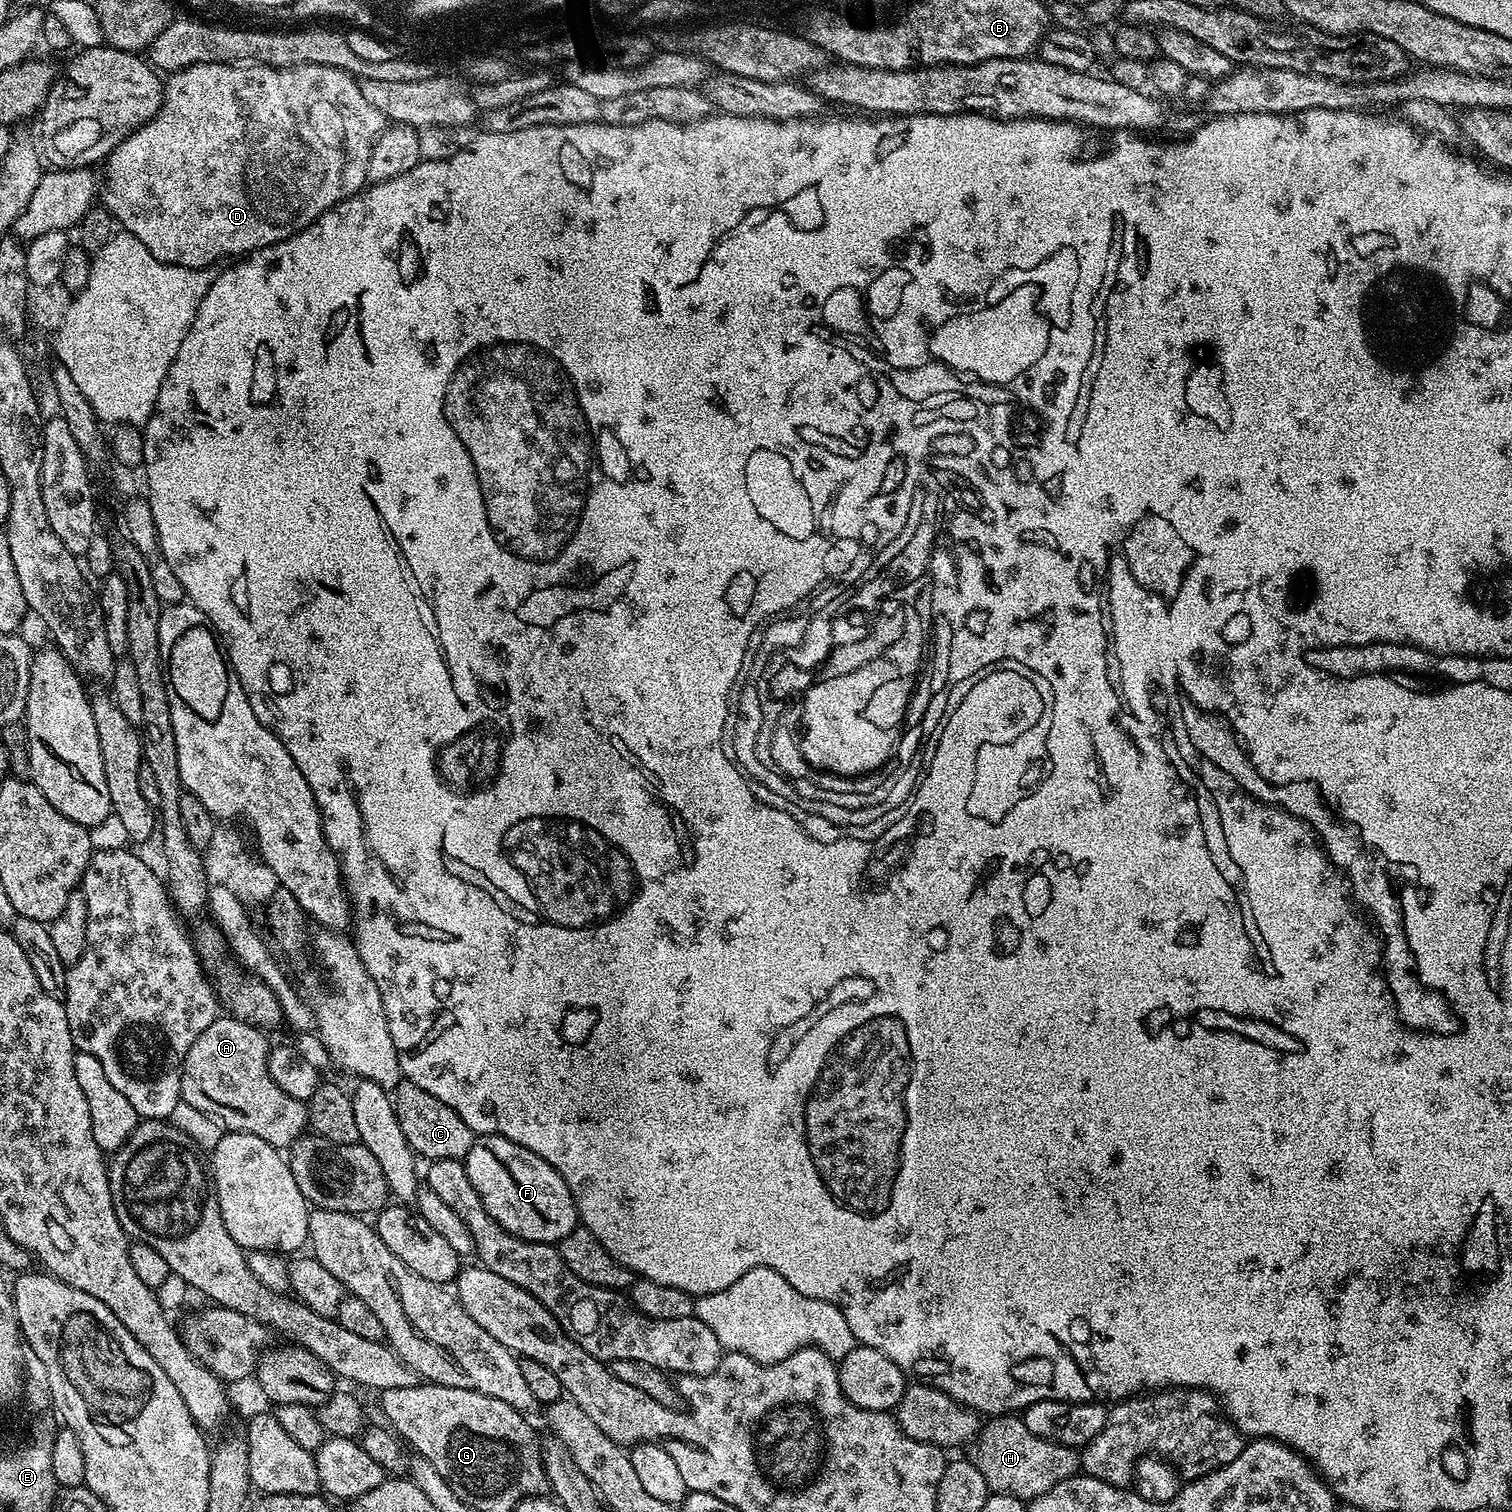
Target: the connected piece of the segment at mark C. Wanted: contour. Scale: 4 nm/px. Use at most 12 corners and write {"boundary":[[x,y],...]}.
{"boundary":[[401,1079],[390,1092],[417,1157],[463,1160],[474,1133],[446,1102]]}

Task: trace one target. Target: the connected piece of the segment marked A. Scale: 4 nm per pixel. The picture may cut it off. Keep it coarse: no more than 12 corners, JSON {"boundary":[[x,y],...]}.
{"boundary":[[217,1015],[194,1038],[183,1103],[288,1150],[305,1101],[270,1078],[270,1043]]}

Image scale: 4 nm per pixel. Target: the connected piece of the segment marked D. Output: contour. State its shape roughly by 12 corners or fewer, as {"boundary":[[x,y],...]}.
{"boundary":[[195,64],[107,156],[163,264],[357,195],[384,115],[334,66]]}

